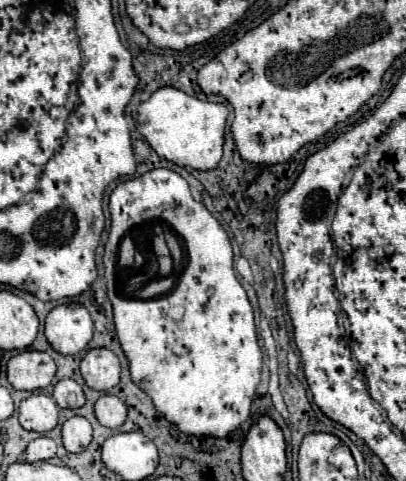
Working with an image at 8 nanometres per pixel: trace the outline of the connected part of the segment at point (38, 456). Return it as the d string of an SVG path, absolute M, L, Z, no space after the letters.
M38 436L36 440L32 440L26 450L24 450L24 460L26 462L44 462L50 460L56 454L56 444L52 438L48 436Z

